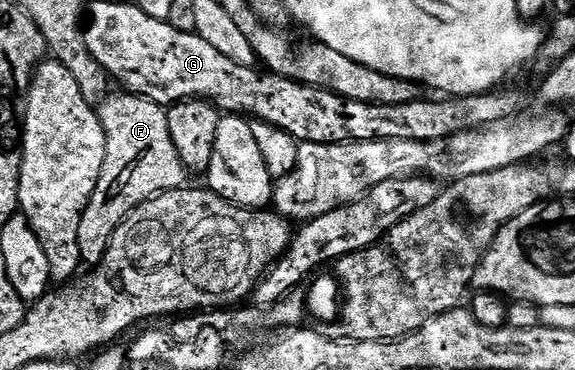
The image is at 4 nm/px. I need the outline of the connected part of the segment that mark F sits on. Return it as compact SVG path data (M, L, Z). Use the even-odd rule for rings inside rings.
M121 91L121 94L110 95L99 106L101 126L105 132L105 158L103 171L99 175L99 183L95 183L95 191L83 211L83 219L79 219L79 255L86 266L96 267L105 257L105 248L115 235L119 223L135 207L144 201L156 197L158 193L166 193L172 189L186 188L187 170L179 159L179 151L175 151L175 143L171 143L171 131L167 128L167 115L162 106L156 105L146 97L138 97L136 93Z

